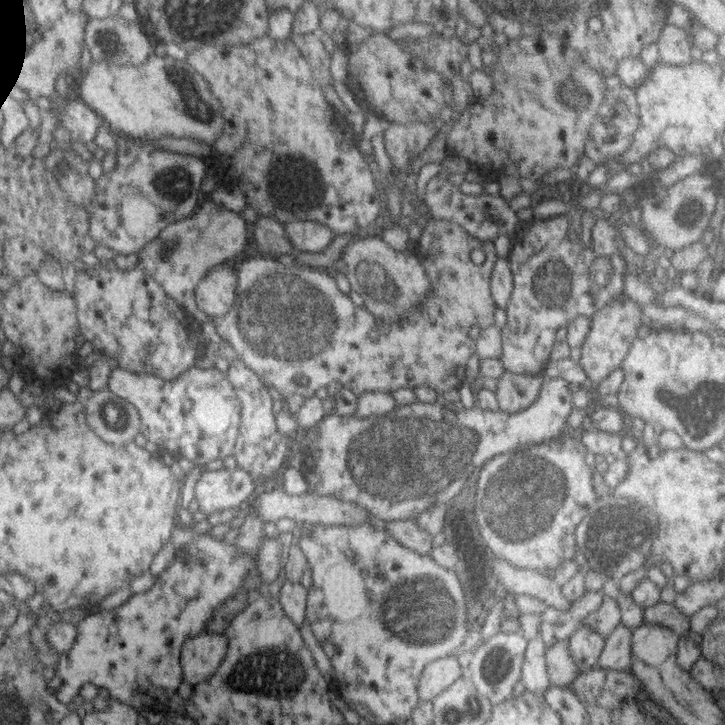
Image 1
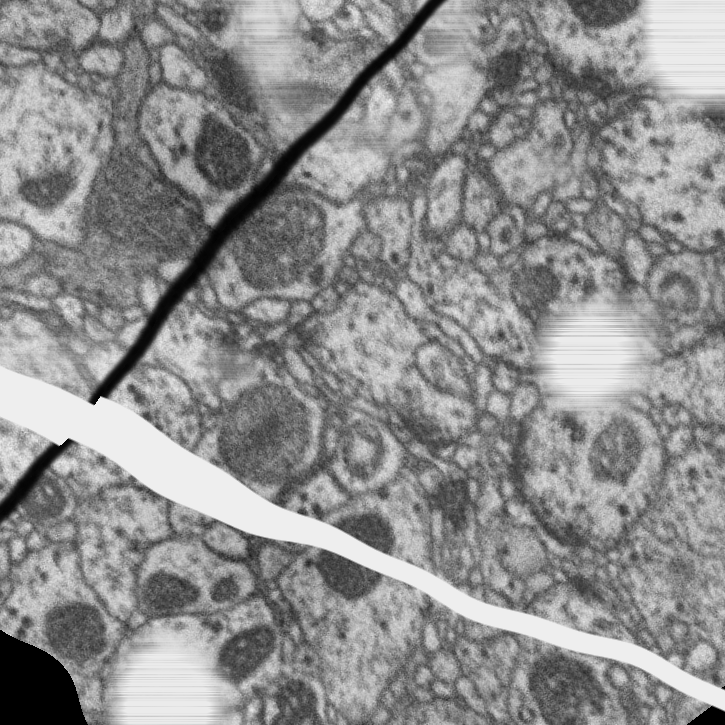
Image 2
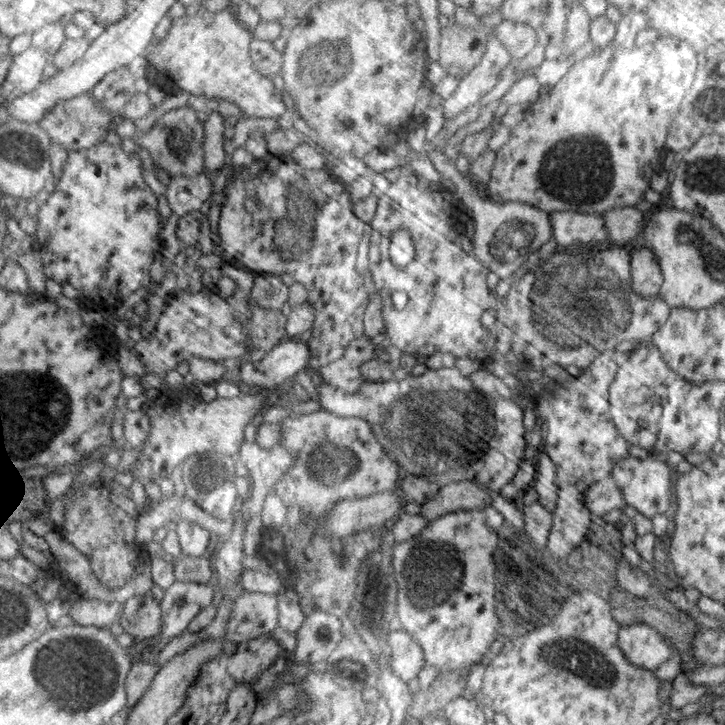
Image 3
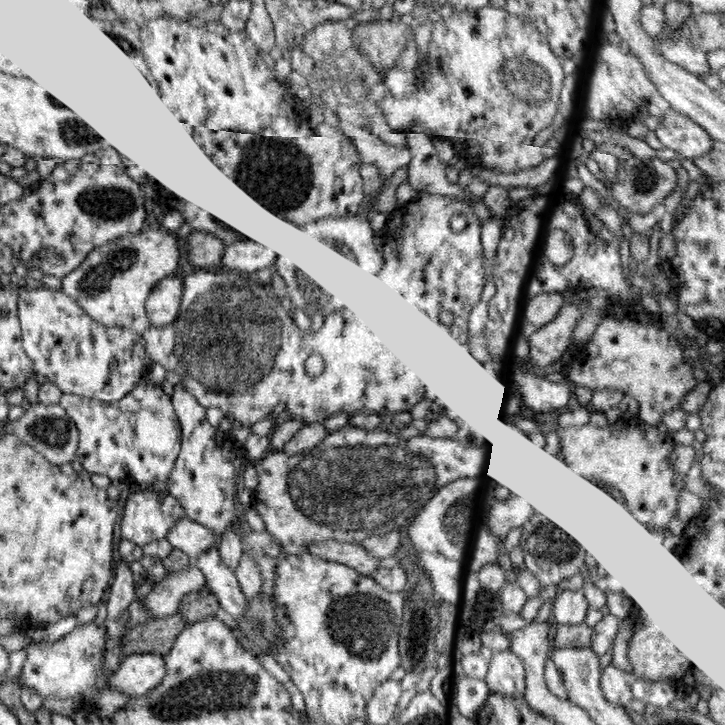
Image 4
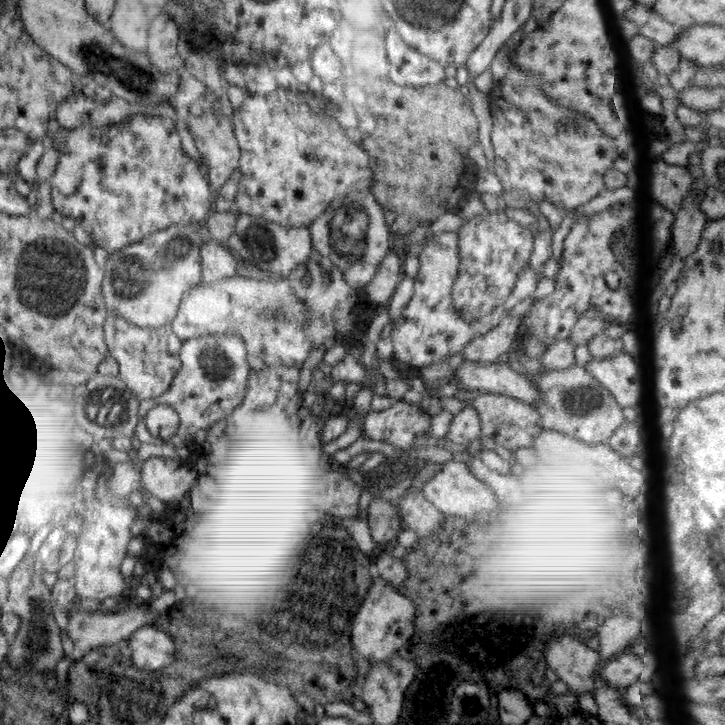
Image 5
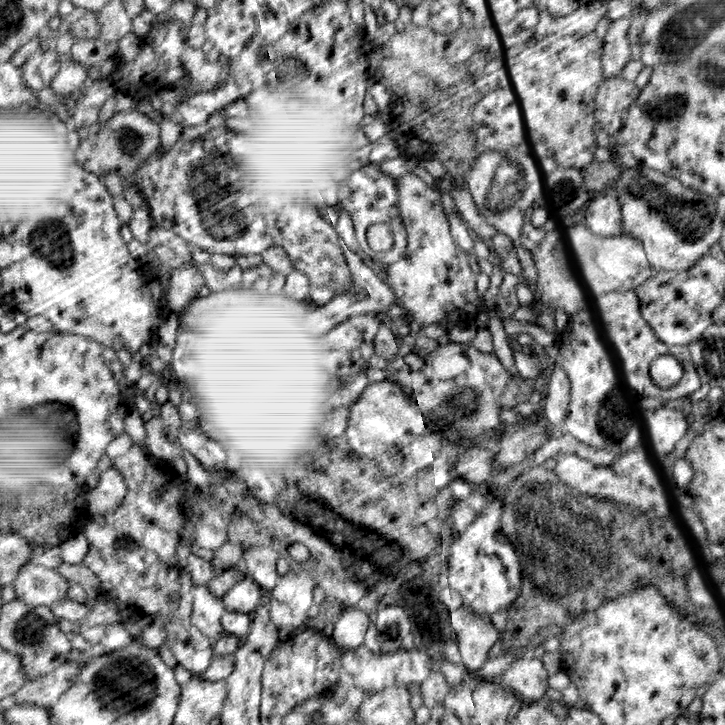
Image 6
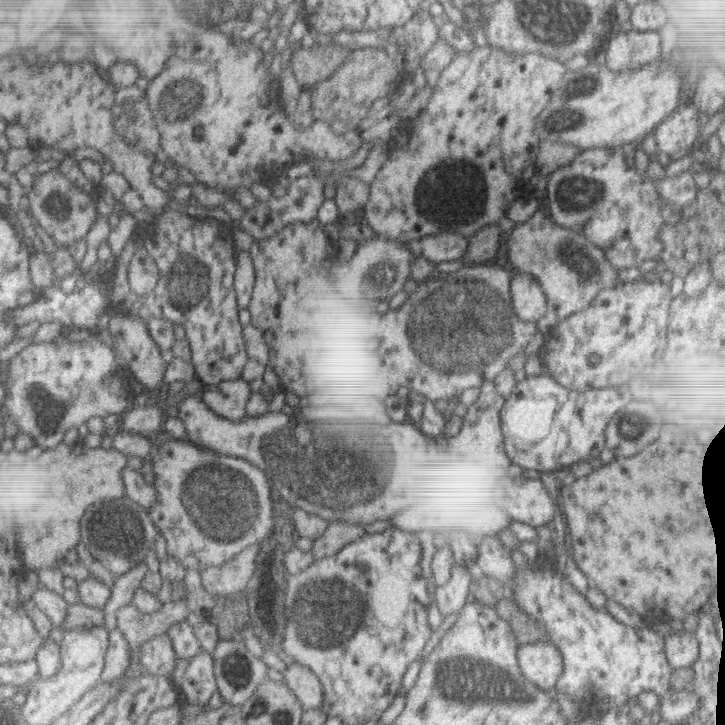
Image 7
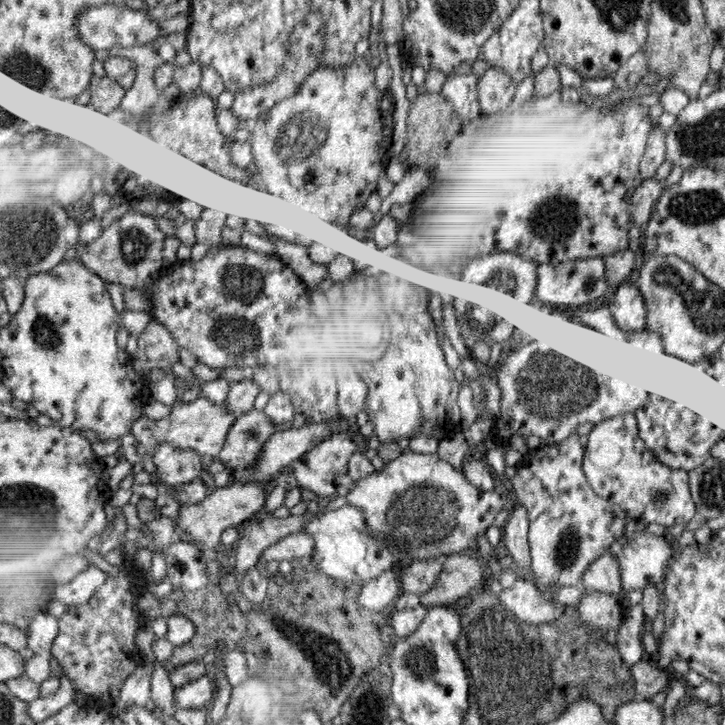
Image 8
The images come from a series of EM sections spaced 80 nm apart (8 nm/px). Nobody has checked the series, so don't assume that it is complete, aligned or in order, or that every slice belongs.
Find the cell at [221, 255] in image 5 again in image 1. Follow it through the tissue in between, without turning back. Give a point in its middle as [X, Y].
[216, 293]

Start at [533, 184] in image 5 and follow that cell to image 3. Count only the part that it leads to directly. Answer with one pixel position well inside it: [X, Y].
[353, 68]

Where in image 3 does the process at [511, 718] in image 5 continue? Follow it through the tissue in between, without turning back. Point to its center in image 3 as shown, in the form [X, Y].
[319, 632]

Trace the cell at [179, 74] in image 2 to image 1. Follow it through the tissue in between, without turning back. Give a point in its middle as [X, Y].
[440, 674]

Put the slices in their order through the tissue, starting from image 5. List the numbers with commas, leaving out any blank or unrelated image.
5, 6, 8, 2, 3, 4, 7, 1

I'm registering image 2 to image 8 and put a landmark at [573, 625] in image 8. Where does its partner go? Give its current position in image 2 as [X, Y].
[119, 287]

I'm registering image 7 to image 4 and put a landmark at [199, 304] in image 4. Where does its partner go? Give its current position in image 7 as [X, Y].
[495, 297]

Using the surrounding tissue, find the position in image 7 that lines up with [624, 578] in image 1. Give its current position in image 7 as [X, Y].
[112, 578]

